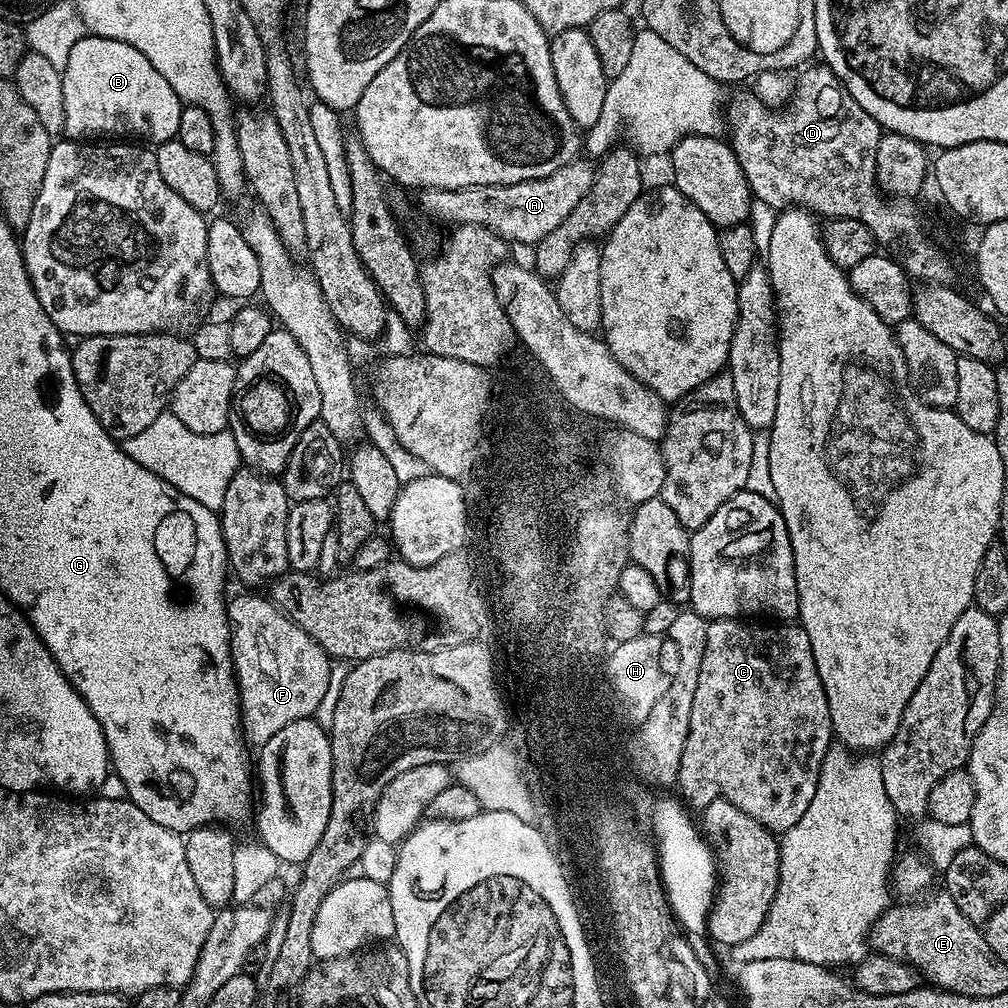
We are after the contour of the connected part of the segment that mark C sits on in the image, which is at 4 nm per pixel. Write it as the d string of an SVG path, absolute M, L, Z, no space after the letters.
M740 618L714 620L706 630L706 648L702 654L702 666L698 674L698 690L694 690L694 710L690 710L690 730L686 734L686 746L682 750L680 763L679 795L683 803L692 810L703 810L715 800L729 800L738 806L754 822L769 828L774 834L782 834L802 819L802 814L814 802L814 790L818 790L818 774L822 770L822 758L826 758L829 748L834 744L830 706L826 702L826 690L822 690L822 678L818 678L818 666L814 666L814 654L806 630L796 622L772 622L769 628L760 624L743 624Z

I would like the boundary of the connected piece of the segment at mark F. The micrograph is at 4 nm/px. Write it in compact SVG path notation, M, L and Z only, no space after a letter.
M260 594L236 596L227 601L228 625L232 631L232 671L240 688L240 722L242 735L249 745L263 746L278 734L278 730L288 728L290 722L298 722L315 717L318 706L328 689L332 677L333 661L324 652L319 642L300 628L272 601Z

